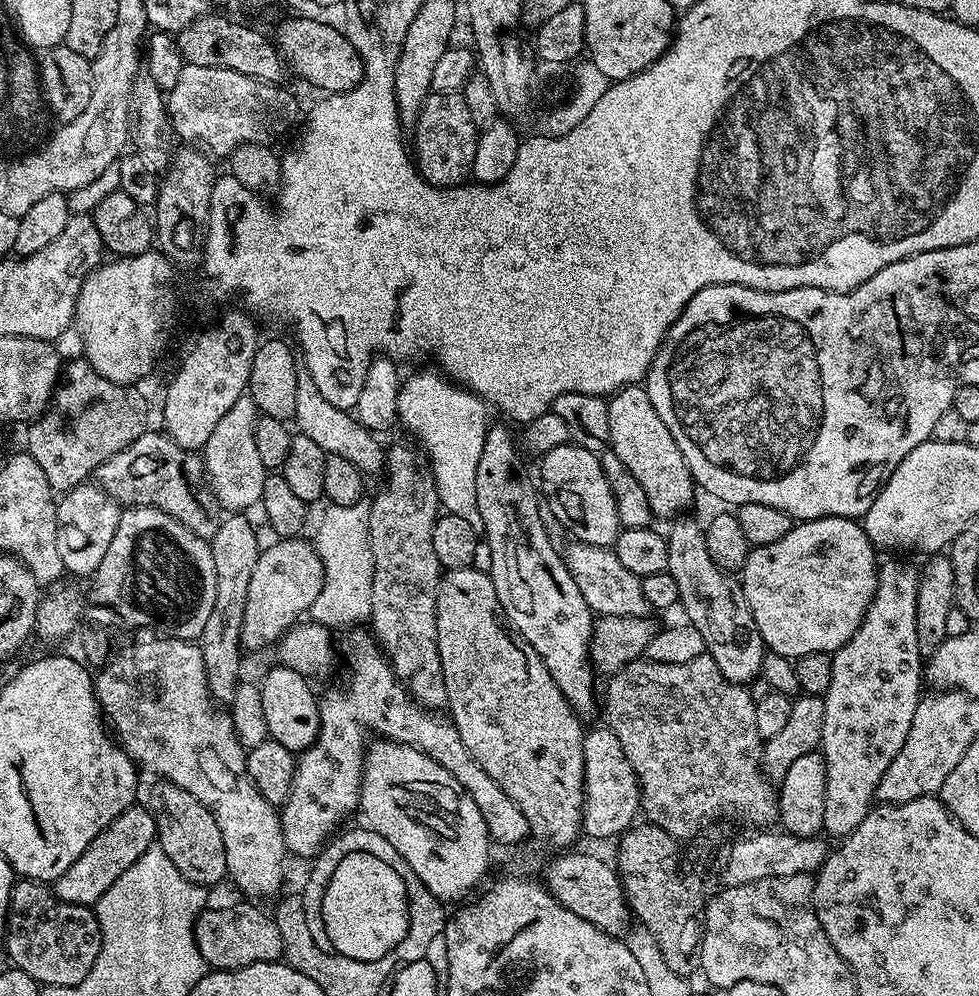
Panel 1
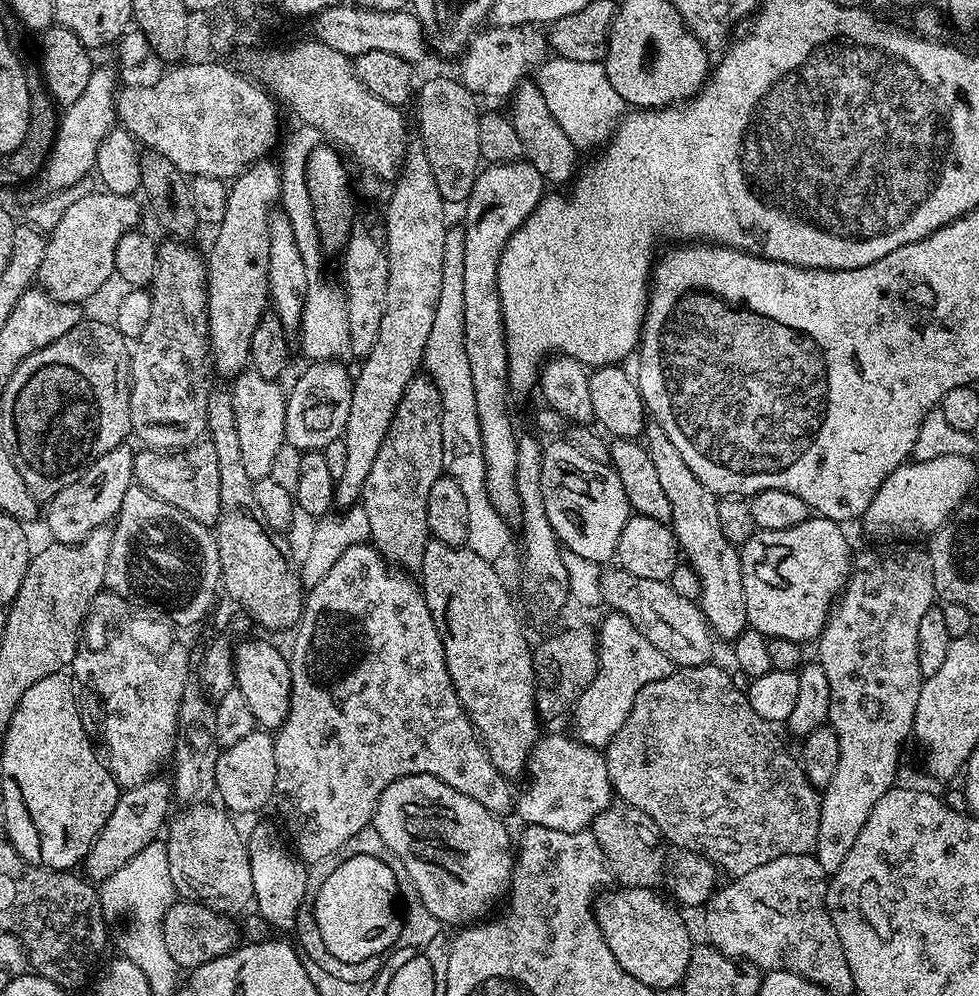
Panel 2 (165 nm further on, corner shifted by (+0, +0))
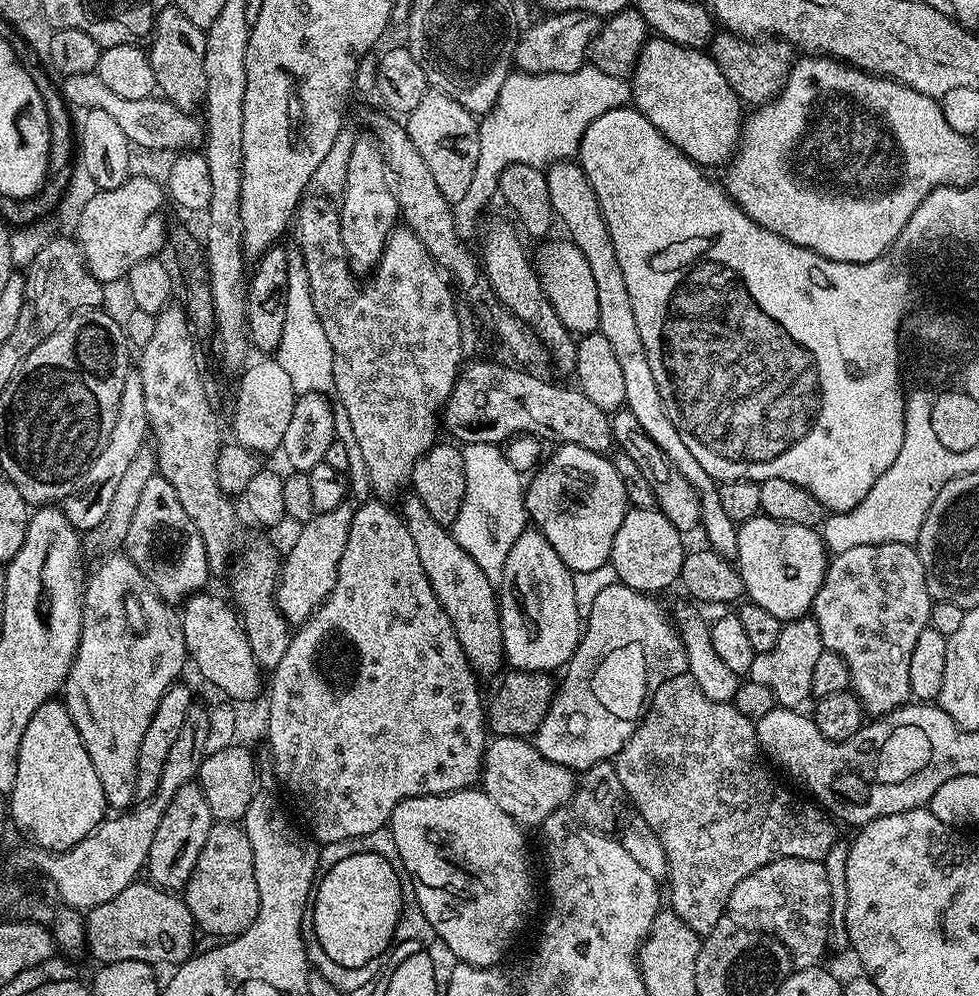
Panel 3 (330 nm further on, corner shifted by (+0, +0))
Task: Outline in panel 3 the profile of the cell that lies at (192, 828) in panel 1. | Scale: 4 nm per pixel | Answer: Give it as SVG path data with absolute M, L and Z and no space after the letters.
M213 823L188 883L182 889L182 899L196 919L197 929L201 933L220 936L216 938L240 936L251 926L254 918L258 918L260 895L254 870L254 854L250 838L246 838L239 823Z

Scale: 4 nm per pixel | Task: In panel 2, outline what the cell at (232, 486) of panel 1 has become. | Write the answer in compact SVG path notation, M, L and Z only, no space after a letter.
M245 370L231 381L230 391L234 402L234 423L238 428L238 447L242 450L242 463L246 466L246 474L252 481L270 476L270 466L274 466L274 454L278 454L281 444L286 440L286 392L279 388L279 383L270 378L262 378L262 374Z

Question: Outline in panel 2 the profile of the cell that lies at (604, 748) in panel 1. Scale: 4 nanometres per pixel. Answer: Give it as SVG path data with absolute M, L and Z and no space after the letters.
M541 735L528 757L527 775L532 781L524 788L524 793L514 800L515 815L524 819L525 825L550 826L550 830L582 832L591 829L594 818L602 810L612 807L614 793L604 752L581 744L575 738Z

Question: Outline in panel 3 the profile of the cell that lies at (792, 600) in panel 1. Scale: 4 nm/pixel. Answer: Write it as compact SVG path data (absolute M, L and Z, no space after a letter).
M761 514L739 525L736 536L740 547L734 560L740 569L747 599L762 606L762 610L770 610L781 622L809 615L830 559L823 535L816 528L783 524Z

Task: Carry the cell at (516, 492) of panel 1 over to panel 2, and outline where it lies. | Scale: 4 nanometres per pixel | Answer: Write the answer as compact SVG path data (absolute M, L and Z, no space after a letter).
M521 158L509 164L488 164L474 182L474 190L463 205L464 221L464 337L470 378L474 385L479 430L482 431L483 461L486 464L486 486L490 502L505 520L520 519L521 502L517 490L517 454L520 442L509 416L508 343L504 333L504 315L496 289L497 262L512 233L524 225L546 194L546 181L534 166Z

